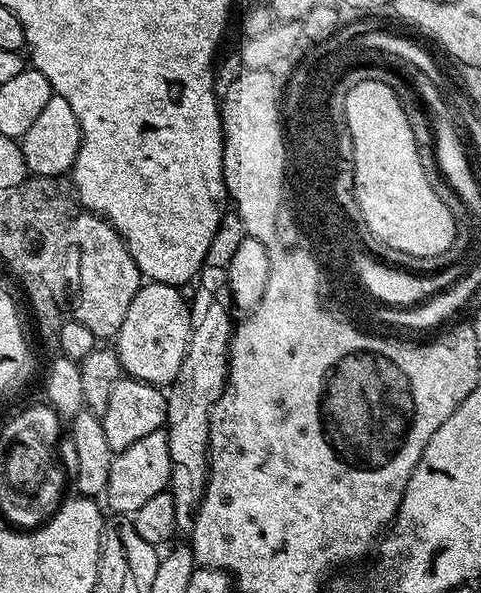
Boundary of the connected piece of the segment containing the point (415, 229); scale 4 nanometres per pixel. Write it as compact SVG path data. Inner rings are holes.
M384 82L358 83L345 99L342 116L355 148L355 198L372 238L379 240L380 237L389 248L399 253L423 257L419 259L432 259L449 249L454 239L453 216L425 179L417 155L417 143L394 90Z

